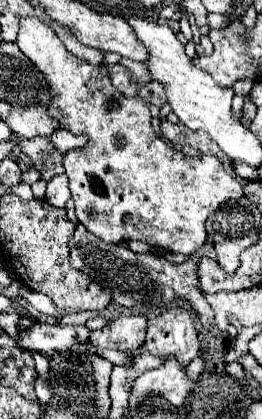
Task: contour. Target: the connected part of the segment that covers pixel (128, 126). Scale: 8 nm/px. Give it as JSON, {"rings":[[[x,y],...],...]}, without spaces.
{"rings":[[[36,17],[22,19],[18,39],[16,39],[20,51],[36,65],[36,69],[44,75],[48,83],[50,93],[50,105],[48,113],[50,117],[64,129],[68,129],[74,135],[86,135],[88,143],[80,149],[72,149],[64,155],[62,165],[70,179],[70,191],[76,205],[76,217],[90,233],[100,237],[106,243],[120,243],[120,241],[144,241],[152,247],[160,247],[172,253],[184,253],[190,255],[196,249],[200,249],[206,243],[206,229],[204,223],[212,211],[216,211],[224,201],[240,199],[244,195],[245,180],[236,175],[234,165],[230,159],[230,174],[232,177],[232,193],[226,189],[222,193],[222,169],[210,167],[210,161],[218,161],[212,155],[202,157],[188,157],[184,153],[174,151],[168,147],[152,129],[152,115],[148,111],[148,103],[140,97],[124,97],[118,93],[108,79],[106,65],[90,65],[86,61],[80,61],[72,53],[66,51],[58,35],[38,21]]]}

